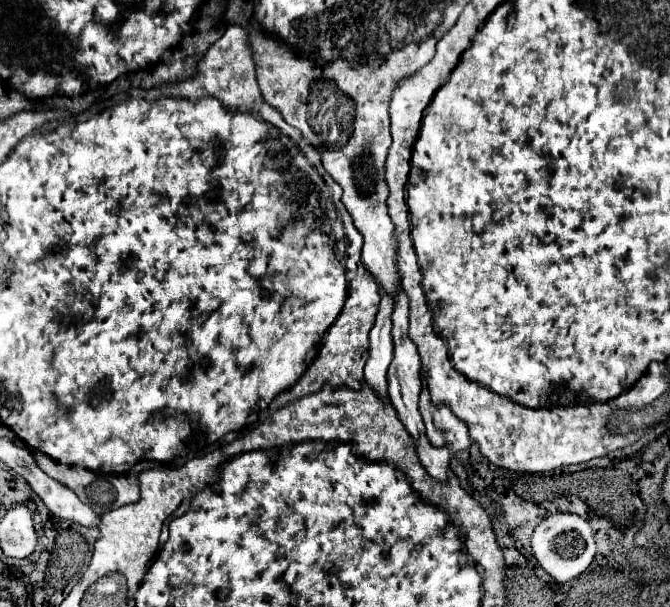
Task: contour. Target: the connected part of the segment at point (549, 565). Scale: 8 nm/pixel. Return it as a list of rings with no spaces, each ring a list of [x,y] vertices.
[[[558,512],[558,514],[544,518],[534,528],[534,534],[530,538],[530,546],[532,546],[534,558],[538,560],[538,564],[558,584],[566,584],[566,582],[574,580],[576,576],[580,576],[592,564],[594,554],[596,554],[596,542],[594,542],[594,534],[592,534],[590,524],[576,514],[564,514],[564,512]]]

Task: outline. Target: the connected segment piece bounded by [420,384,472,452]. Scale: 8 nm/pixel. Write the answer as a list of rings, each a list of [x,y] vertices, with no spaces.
[[[426,384],[420,392],[420,414],[424,418],[426,436],[430,444],[434,444],[436,448],[448,448],[450,452],[462,452],[470,448],[472,440],[468,436],[466,424],[454,418],[446,406],[434,406],[430,402]]]

